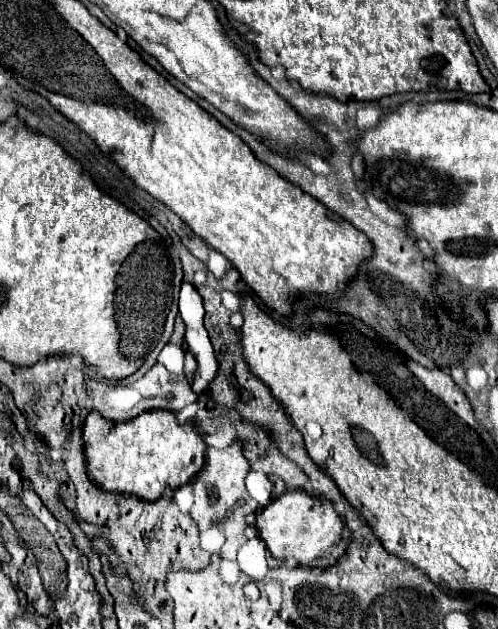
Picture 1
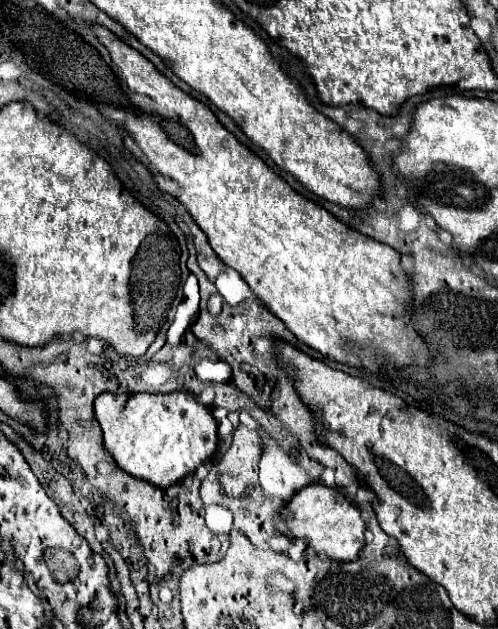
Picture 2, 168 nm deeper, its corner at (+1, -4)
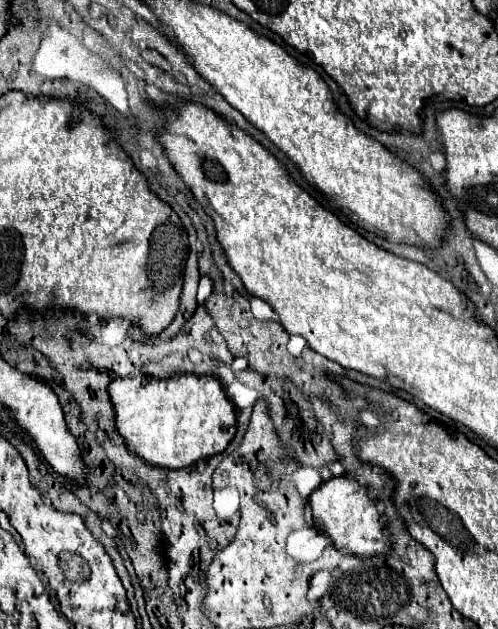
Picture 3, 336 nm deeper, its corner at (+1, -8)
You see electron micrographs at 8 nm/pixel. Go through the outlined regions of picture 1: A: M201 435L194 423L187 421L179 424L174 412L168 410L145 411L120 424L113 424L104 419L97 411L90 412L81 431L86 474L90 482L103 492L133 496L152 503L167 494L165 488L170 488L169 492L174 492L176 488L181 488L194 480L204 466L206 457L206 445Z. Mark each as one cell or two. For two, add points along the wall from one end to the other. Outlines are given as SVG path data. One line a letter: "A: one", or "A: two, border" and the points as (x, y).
A: one

